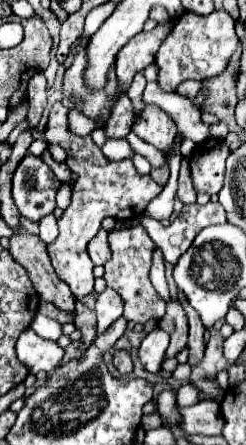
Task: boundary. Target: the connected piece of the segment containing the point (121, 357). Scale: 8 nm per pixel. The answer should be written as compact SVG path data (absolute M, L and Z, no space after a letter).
M116 351L116 355L114 355L114 365L118 367L118 371L120 371L122 375L126 375L126 373L132 371L132 359L130 359L130 355L128 355L126 351Z

